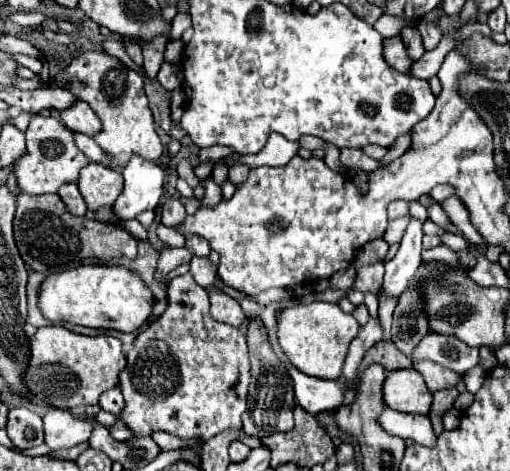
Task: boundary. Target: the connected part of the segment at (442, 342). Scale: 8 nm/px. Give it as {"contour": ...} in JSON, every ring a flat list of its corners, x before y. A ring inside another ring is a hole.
{"contour":[[427,333,421,343,413,349,411,361,433,361,441,367,453,369,457,373,467,373,471,367,479,363,479,349,469,347,459,341,455,335,441,335,441,333]]}

